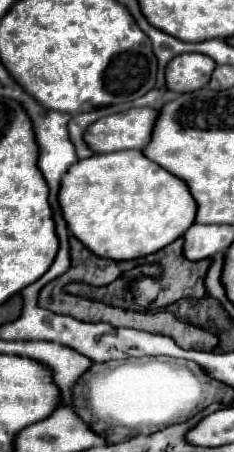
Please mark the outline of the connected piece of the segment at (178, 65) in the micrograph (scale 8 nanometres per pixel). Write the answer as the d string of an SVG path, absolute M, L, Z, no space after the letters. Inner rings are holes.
M180 54L166 66L166 88L194 92L210 82L216 62L204 54Z

